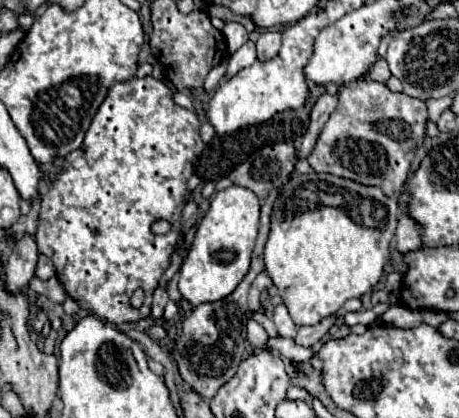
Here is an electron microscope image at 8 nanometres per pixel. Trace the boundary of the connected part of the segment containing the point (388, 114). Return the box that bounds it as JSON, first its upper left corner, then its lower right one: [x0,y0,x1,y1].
[306,78,428,196]

